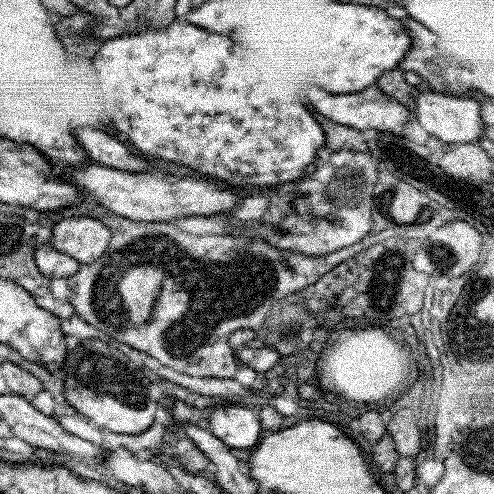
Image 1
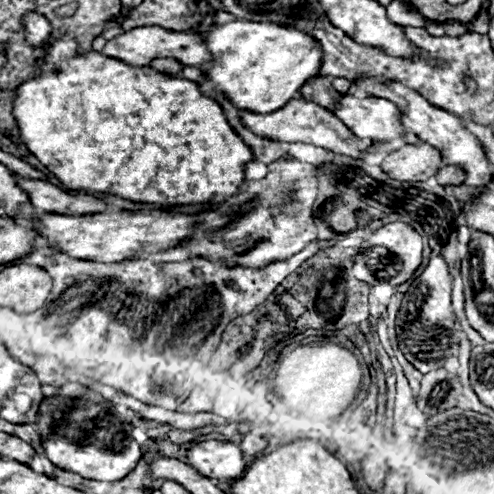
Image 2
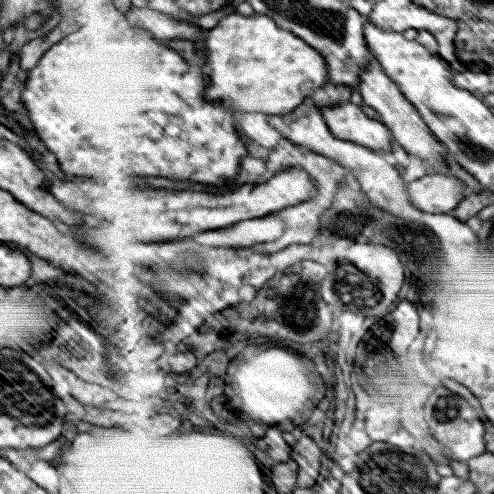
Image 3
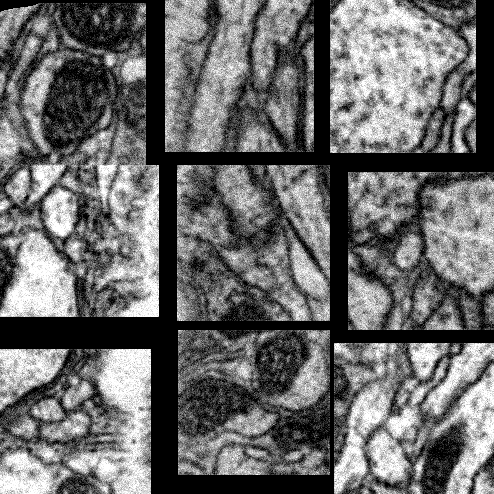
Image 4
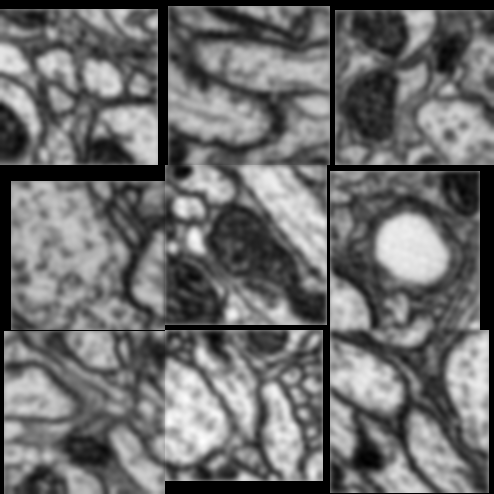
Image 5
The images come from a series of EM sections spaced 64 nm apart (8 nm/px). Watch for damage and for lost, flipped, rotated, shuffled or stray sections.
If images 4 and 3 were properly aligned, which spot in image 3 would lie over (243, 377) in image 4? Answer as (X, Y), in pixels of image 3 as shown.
(356, 324)

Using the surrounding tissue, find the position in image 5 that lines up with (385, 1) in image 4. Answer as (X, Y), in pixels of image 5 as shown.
(474, 348)

